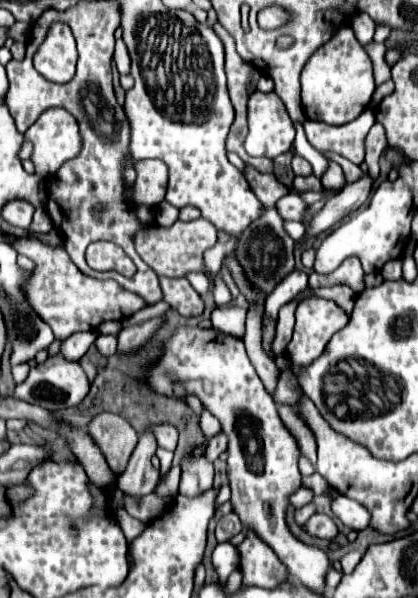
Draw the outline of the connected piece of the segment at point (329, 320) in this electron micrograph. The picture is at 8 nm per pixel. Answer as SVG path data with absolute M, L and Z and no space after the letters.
M308 298L304 302L300 302L298 310L296 310L296 326L294 326L294 336L286 348L288 358L292 360L294 366L308 366L312 364L326 348L328 340L342 330L348 324L348 316L344 314L344 310L340 306L336 306L332 300L324 300L324 298Z

